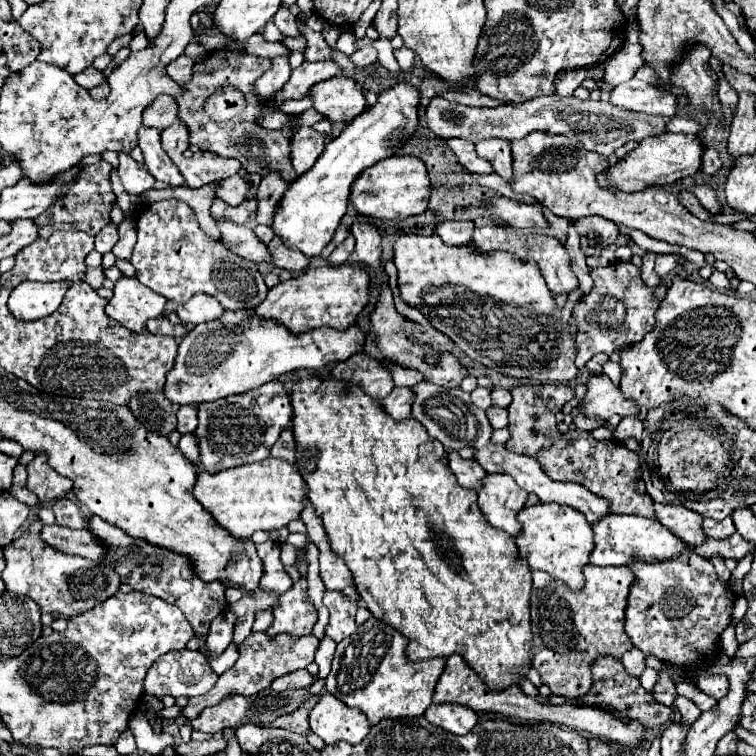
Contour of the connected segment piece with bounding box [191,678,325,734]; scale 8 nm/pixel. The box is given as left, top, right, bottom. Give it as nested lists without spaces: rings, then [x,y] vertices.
[[[315,680],[315,684],[311,688],[303,688],[303,690],[291,690],[291,692],[283,692],[283,694],[267,694],[267,692],[261,692],[259,696],[227,696],[223,698],[217,706],[211,706],[211,708],[205,708],[201,712],[199,718],[191,720],[191,726],[193,730],[199,730],[199,732],[209,732],[209,734],[215,734],[215,732],[221,732],[225,728],[231,728],[231,726],[241,726],[241,724],[265,724],[267,720],[273,720],[275,716],[281,716],[281,714],[287,714],[287,712],[293,712],[297,704],[303,704],[303,698],[307,698],[307,694],[321,694],[325,688],[325,682],[323,680]]]

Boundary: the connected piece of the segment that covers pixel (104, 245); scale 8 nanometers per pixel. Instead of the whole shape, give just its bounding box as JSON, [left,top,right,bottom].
[95,223,118,254]

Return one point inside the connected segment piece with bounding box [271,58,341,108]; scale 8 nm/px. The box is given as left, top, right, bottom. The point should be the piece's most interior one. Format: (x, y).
(309, 73)

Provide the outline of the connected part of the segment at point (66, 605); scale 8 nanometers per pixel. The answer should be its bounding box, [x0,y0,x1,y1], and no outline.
[3,518,121,618]

